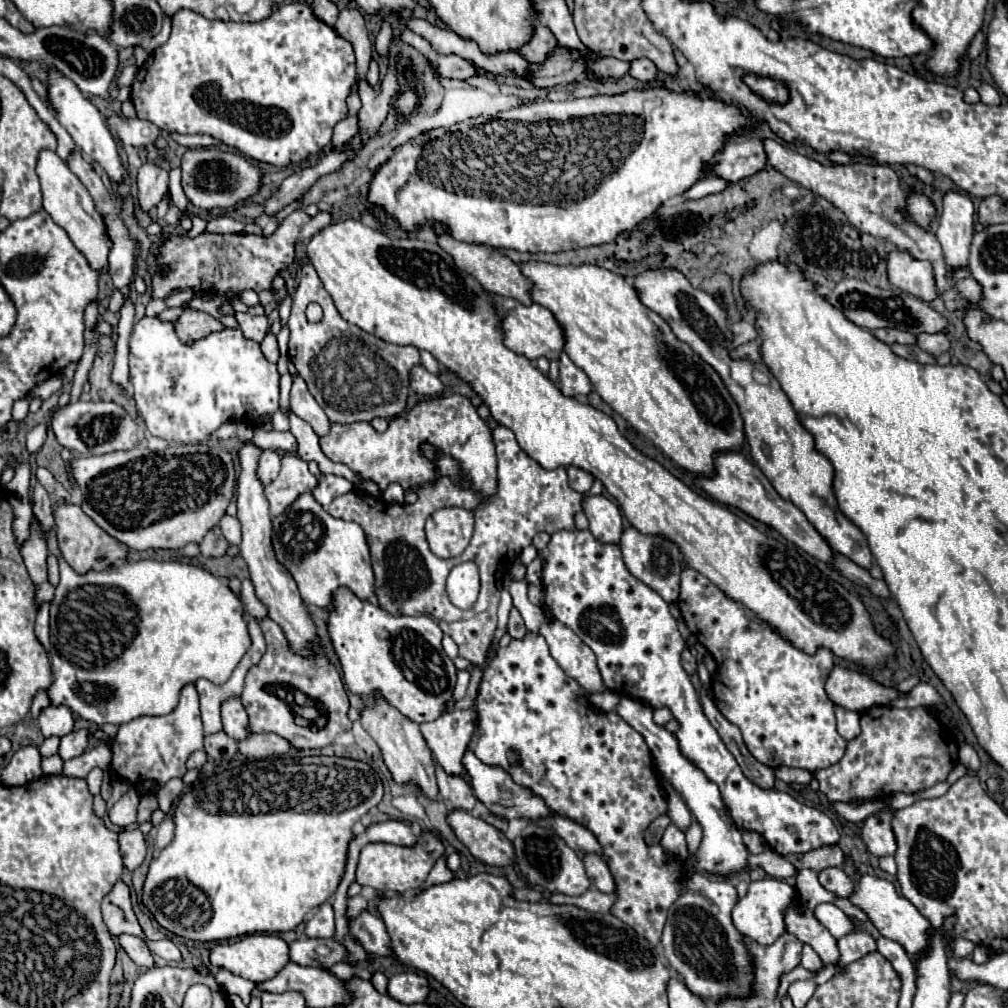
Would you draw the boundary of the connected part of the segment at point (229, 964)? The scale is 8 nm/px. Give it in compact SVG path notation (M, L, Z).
M255 933L242 937L240 941L216 943L216 945L210 947L210 963L214 967L228 969L230 973L240 975L244 979L250 979L254 983L272 979L288 961L290 961L290 957L288 957L288 945L275 934Z

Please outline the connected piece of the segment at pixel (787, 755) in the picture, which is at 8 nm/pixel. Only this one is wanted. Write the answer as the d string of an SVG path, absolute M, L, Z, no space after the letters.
M688 567L682 569L678 605L688 629L716 659L718 669L714 671L714 677L712 677L712 693L714 693L714 703L718 711L742 731L748 751L760 763L772 769L800 767L816 773L842 759L846 751L846 741L836 731L834 703L830 703L824 691L828 673L834 667L834 655L830 651L820 649L816 655L806 655L804 651L798 651L780 635L776 635L766 623L762 623L752 611L728 599L704 575Z

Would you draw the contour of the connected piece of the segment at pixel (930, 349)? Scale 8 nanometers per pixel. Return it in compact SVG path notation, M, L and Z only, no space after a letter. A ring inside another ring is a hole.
M920 335L918 337L918 347L922 351L938 357L938 355L942 355L950 349L950 341L948 341L946 335Z

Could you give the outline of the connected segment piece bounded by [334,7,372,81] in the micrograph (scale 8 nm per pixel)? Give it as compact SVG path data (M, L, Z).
M346 7L346 9L340 11L334 29L342 39L352 43L354 53L356 53L358 81L364 79L366 71L368 71L368 65L370 65L370 59L372 59L372 43L368 39L368 31L366 31L366 25L364 25L364 15L360 13L360 9Z

